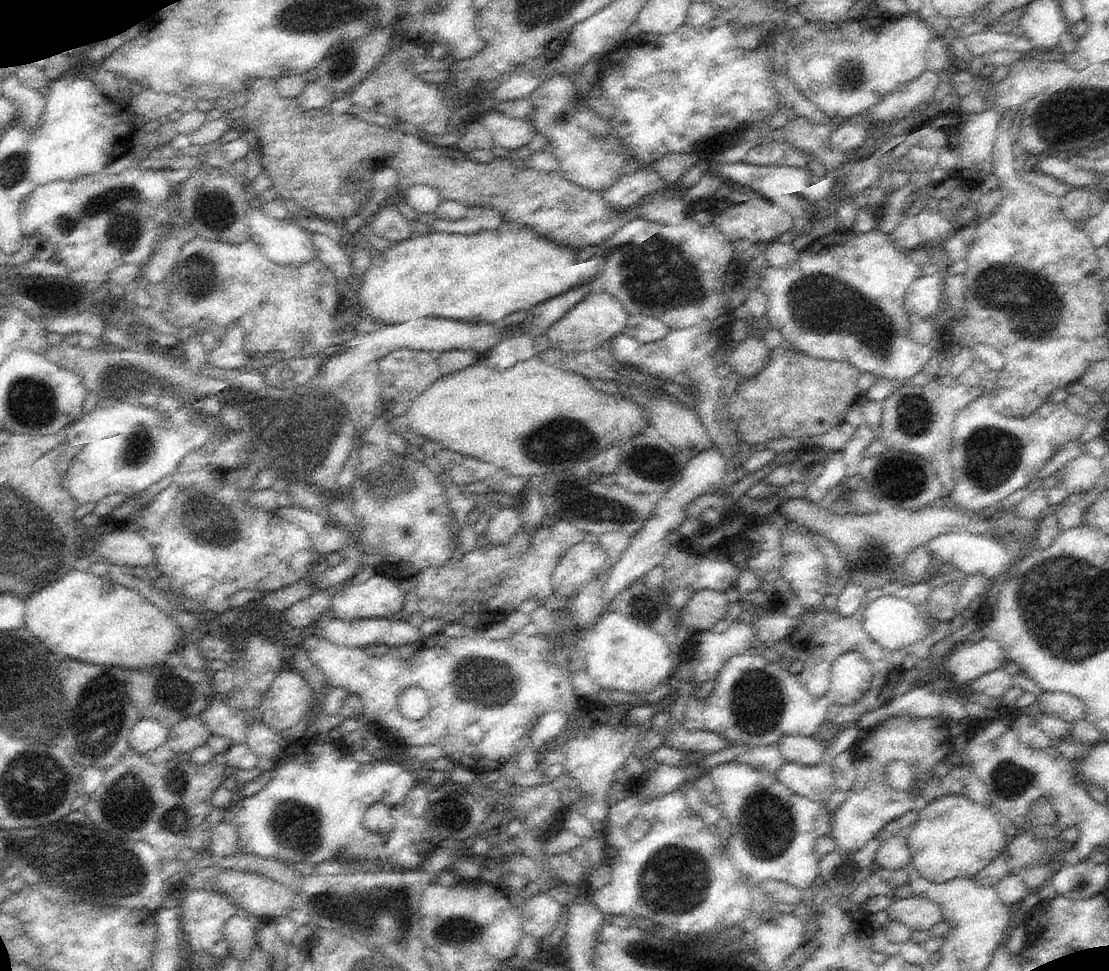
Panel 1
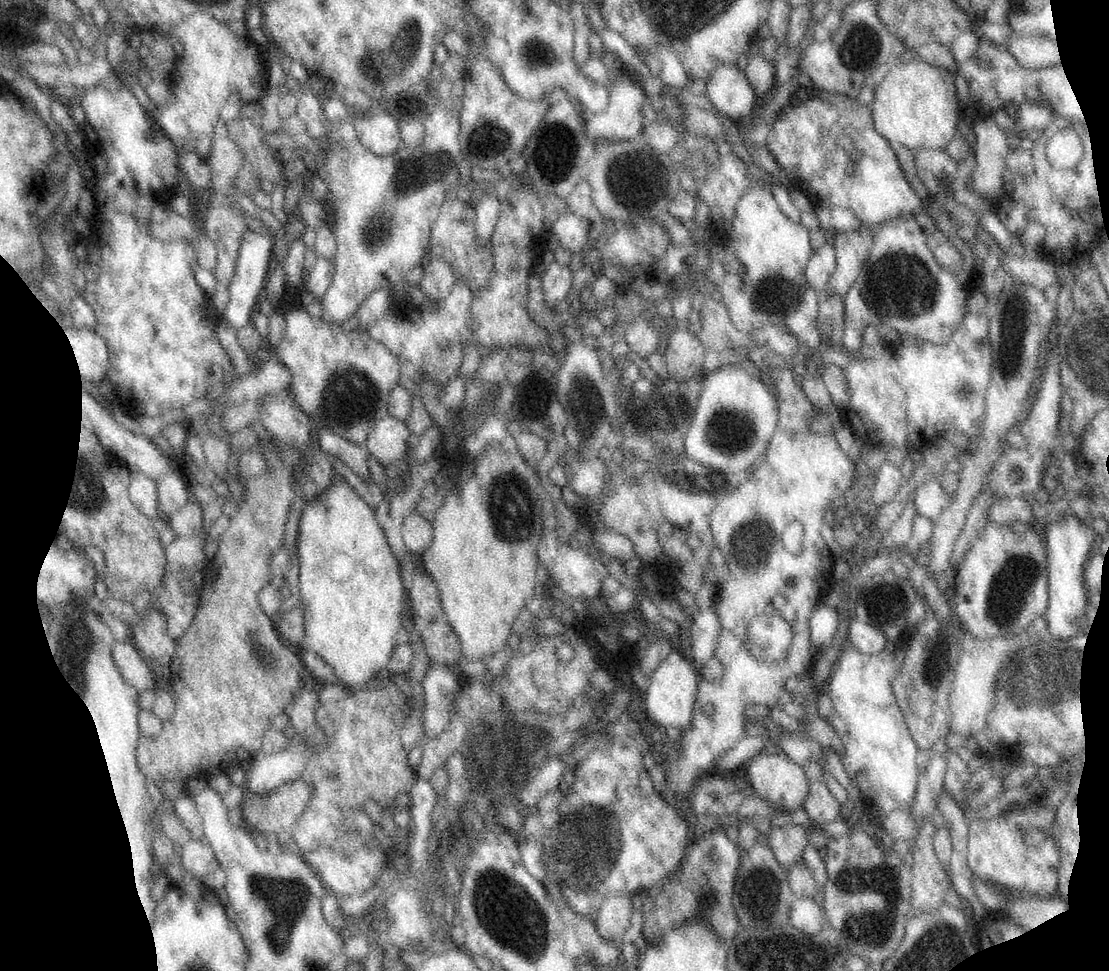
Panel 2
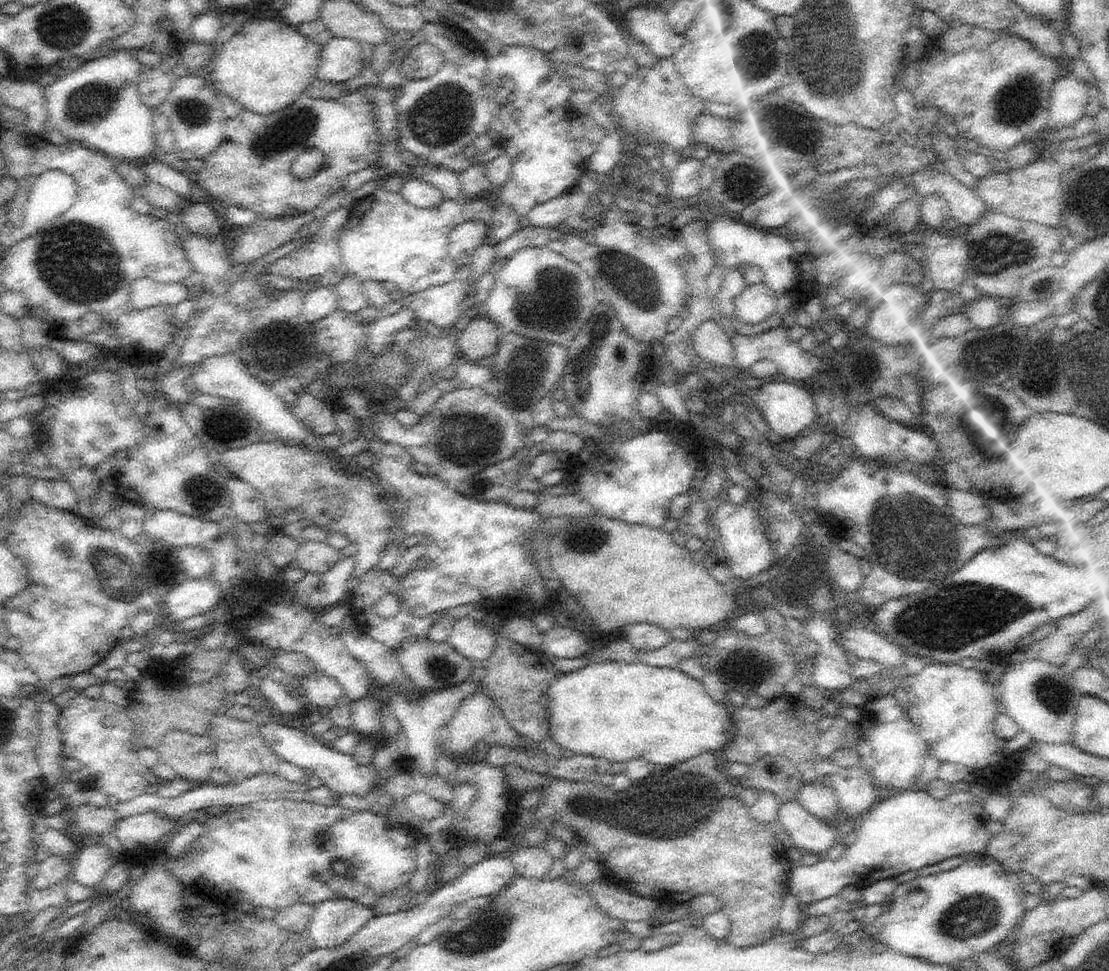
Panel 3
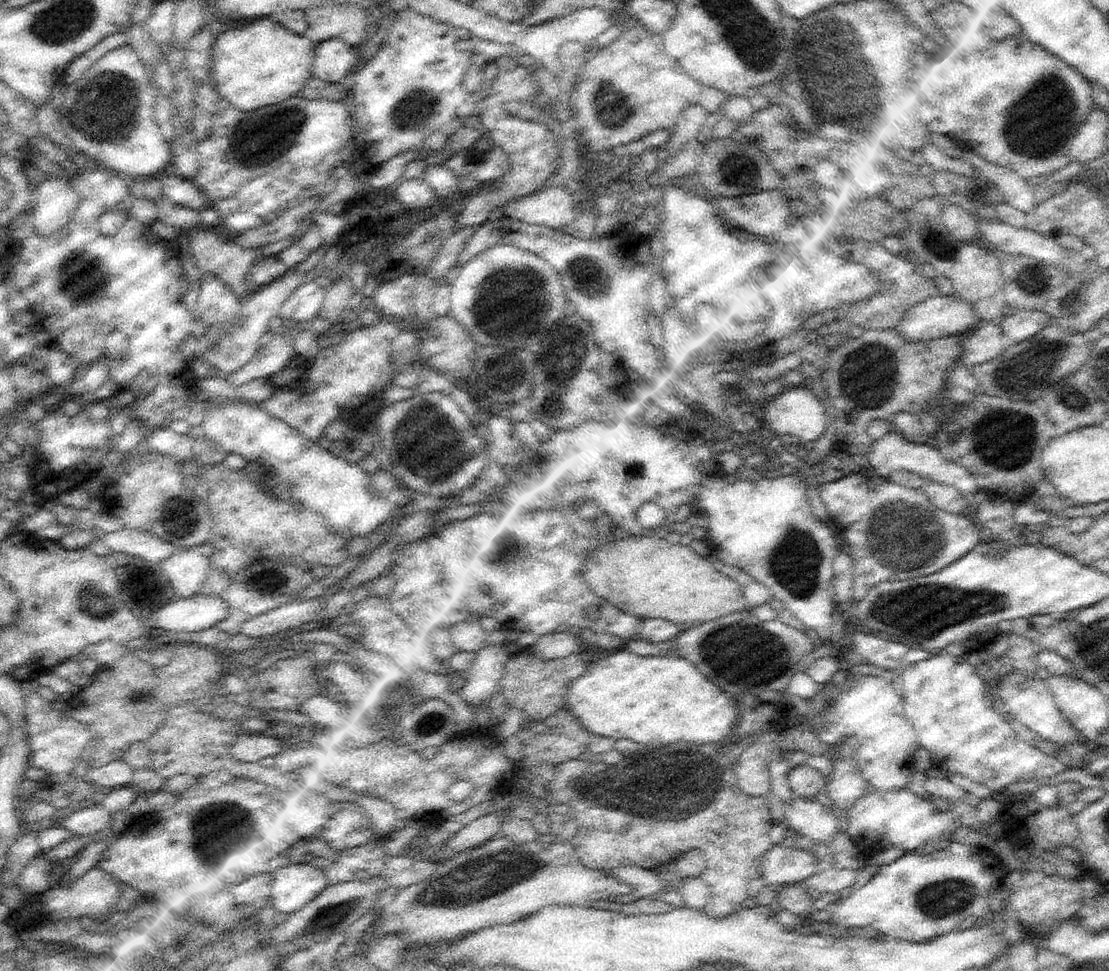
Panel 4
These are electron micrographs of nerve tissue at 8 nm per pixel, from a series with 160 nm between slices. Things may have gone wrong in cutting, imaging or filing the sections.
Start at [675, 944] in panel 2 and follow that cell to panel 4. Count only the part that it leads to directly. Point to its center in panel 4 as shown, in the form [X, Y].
[1093, 465]

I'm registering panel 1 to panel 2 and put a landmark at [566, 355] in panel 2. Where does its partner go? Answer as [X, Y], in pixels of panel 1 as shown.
[697, 491]

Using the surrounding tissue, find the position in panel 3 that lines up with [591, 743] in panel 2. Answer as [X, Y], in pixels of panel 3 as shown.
[816, 501]

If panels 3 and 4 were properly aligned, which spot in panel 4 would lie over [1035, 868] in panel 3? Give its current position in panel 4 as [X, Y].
[1025, 853]

